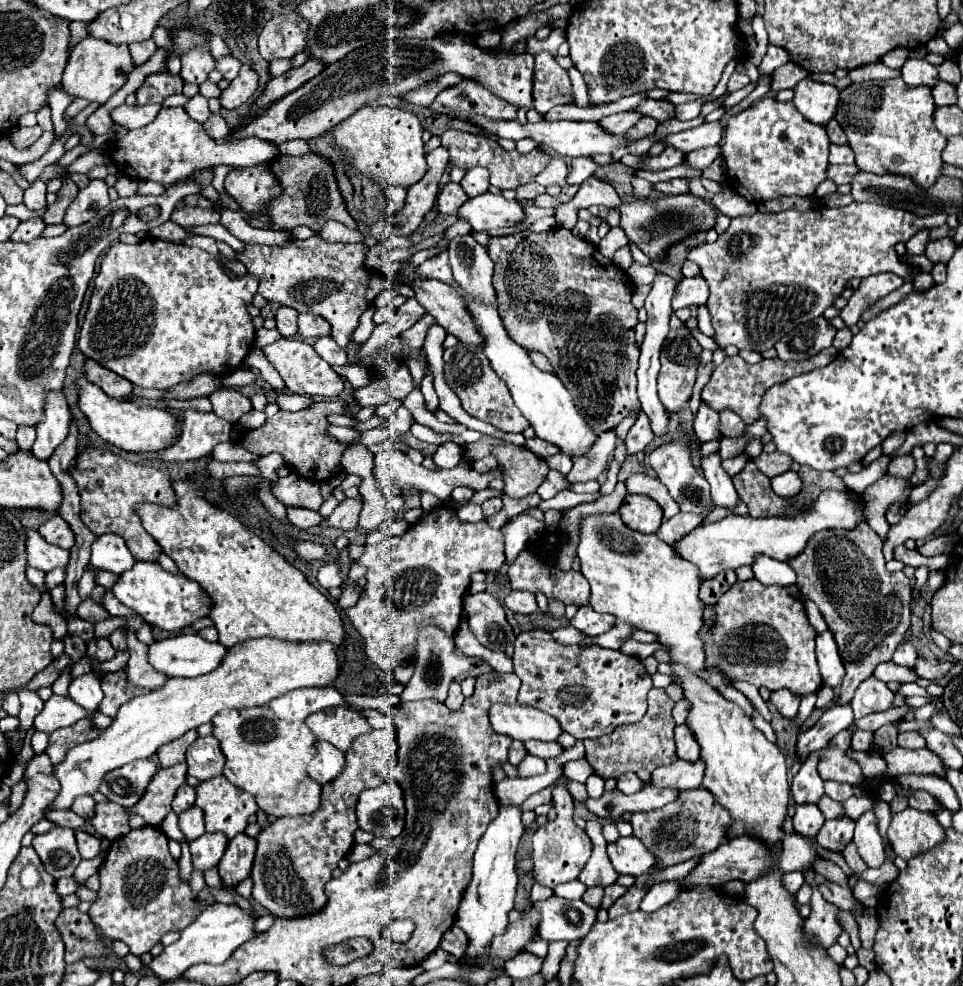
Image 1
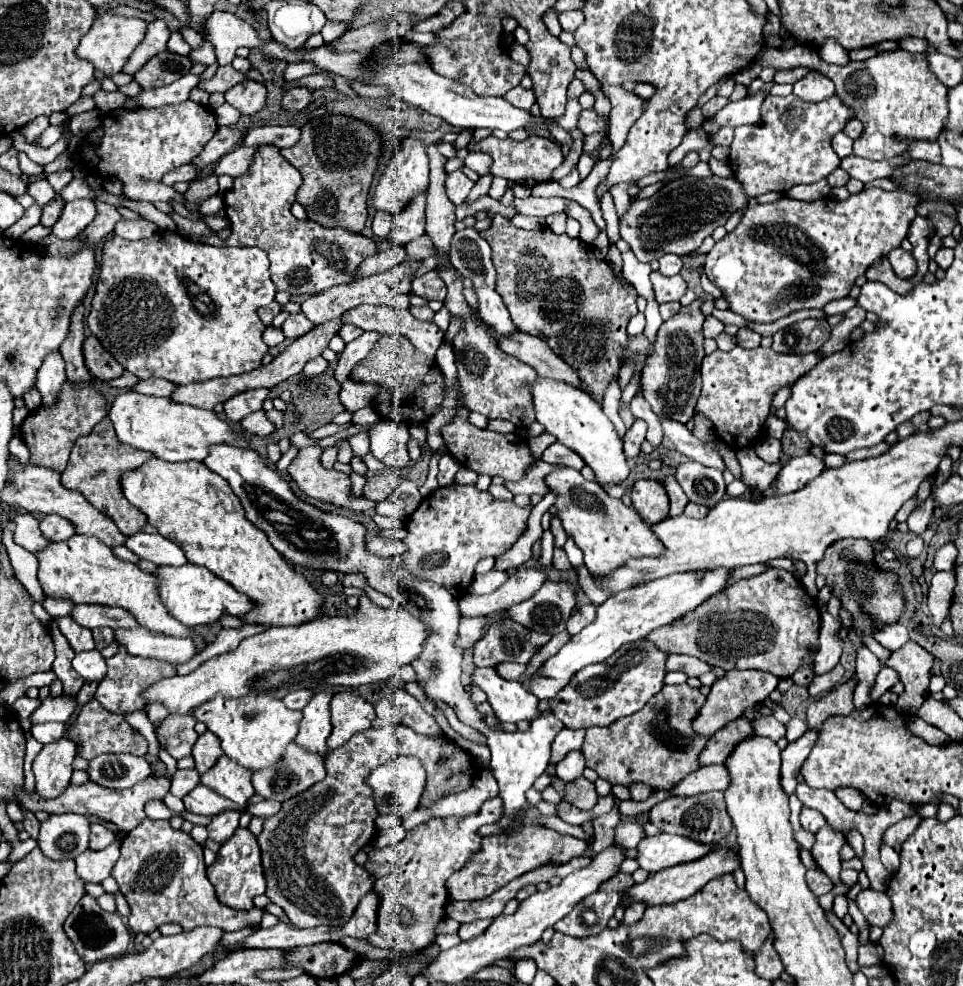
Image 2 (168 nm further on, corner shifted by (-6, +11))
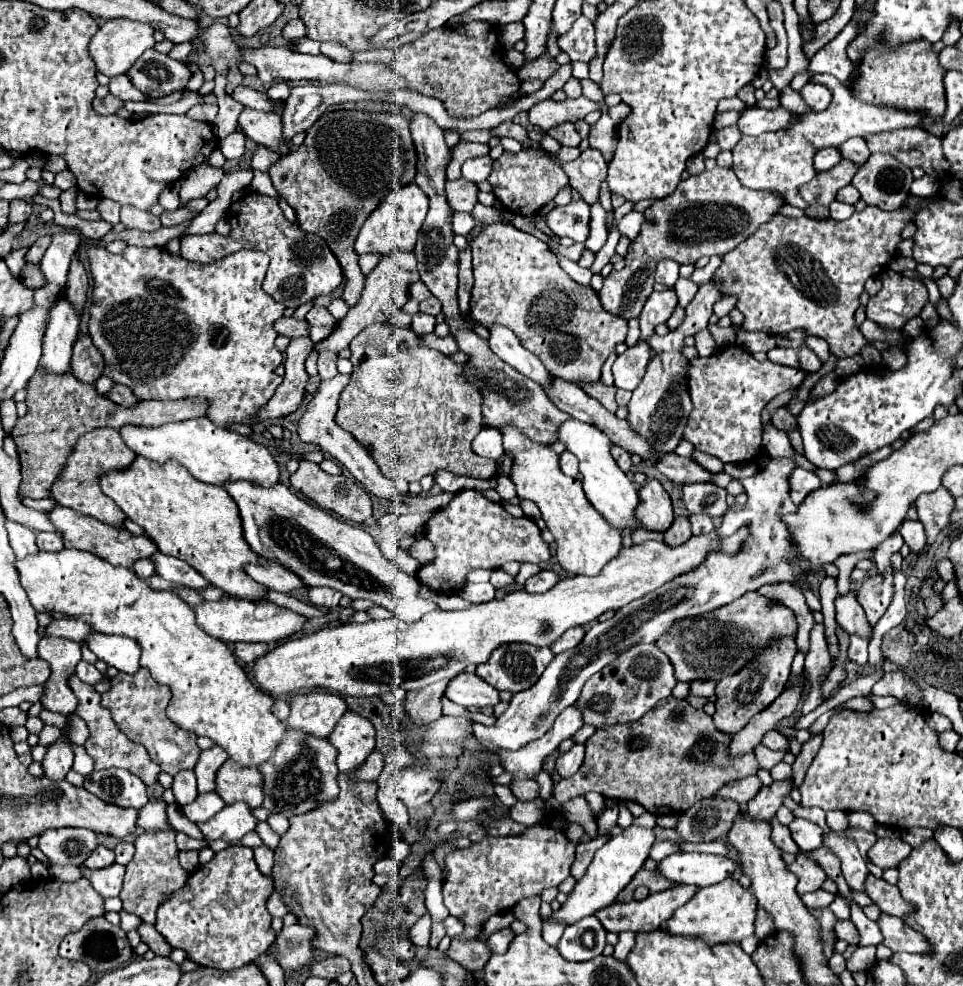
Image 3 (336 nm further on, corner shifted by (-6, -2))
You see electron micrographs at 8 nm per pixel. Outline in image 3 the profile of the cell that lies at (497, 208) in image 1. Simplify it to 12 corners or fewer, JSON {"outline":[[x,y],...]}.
{"outline":[[571,201],[547,213],[559,237],[587,241],[589,205]]}

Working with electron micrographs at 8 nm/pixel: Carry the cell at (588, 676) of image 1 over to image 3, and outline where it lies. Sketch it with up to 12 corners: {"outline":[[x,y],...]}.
{"outline":[[651,643],[619,653],[575,705],[595,727],[641,719],[667,699],[669,657]]}

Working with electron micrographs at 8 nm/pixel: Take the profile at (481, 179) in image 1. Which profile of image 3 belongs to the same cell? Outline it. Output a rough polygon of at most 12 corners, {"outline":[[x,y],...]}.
{"outline":[[489,155],[467,159],[463,177],[481,183],[489,177]]}

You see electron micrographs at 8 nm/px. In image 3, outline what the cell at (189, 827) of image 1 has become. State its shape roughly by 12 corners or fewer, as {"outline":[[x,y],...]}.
{"outline":[[215,791],[199,793],[183,813],[203,823],[225,807]]}

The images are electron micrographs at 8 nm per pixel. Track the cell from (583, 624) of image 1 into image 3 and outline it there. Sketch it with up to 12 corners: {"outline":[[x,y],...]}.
{"outline":[[571,627],[551,645],[555,655],[573,649],[585,635],[583,627]]}

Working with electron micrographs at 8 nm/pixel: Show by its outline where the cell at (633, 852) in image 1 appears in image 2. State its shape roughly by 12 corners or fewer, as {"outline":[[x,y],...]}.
{"outline":[[673,834],[645,836],[639,868],[663,868],[705,856],[713,846]]}

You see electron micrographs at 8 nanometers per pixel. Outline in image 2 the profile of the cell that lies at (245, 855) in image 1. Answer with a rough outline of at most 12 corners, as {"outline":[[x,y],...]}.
{"outline":[[235,834],[207,868],[219,902],[251,910],[265,894],[257,836]]}

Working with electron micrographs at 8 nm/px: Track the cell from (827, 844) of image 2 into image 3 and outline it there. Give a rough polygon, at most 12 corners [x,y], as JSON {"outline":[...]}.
{"outline":[[801,855],[787,867],[797,875],[797,895],[817,891],[827,879],[815,861]]}

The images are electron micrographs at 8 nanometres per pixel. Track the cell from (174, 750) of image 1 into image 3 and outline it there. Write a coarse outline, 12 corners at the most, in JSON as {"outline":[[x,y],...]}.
{"outline":[[119,673],[101,705],[159,767],[193,769],[197,735],[165,715],[169,687]]}

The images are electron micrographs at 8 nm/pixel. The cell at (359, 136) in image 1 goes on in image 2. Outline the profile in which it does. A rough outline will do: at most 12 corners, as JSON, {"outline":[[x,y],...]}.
{"outline":[[417,132],[401,142],[373,194],[395,216],[429,186]]}

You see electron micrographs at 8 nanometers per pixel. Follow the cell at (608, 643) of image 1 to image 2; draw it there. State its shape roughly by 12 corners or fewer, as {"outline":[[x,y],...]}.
{"outline":[[729,570],[611,596],[539,670],[541,712],[571,676],[717,594]]}

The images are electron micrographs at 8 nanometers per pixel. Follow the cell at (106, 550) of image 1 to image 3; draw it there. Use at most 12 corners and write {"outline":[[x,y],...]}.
{"outline":[[163,553],[151,555],[167,581],[193,589],[211,585],[189,563]]}

